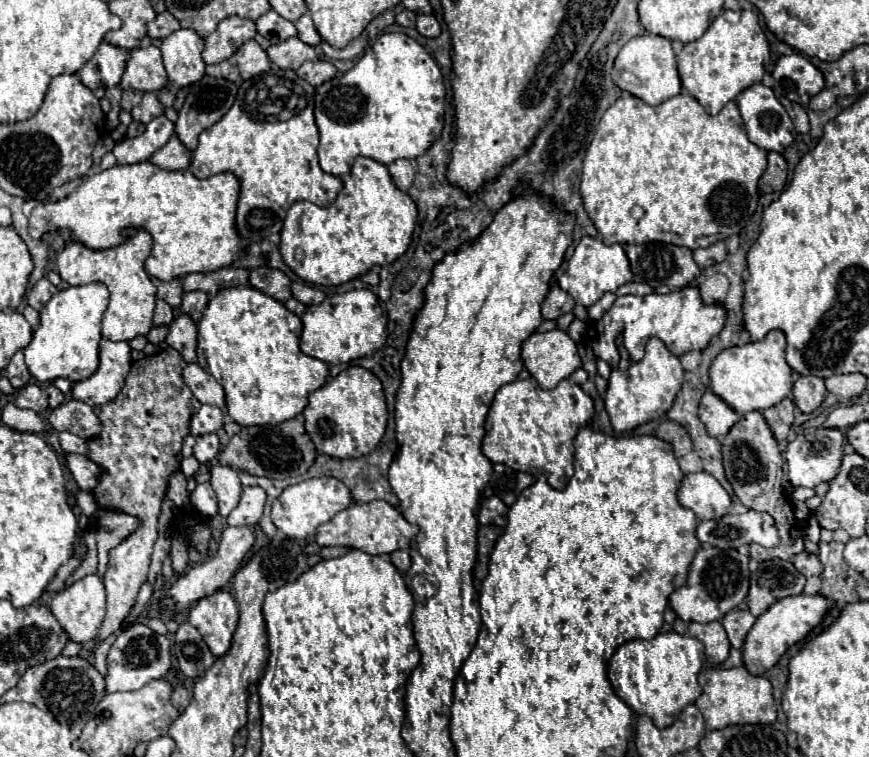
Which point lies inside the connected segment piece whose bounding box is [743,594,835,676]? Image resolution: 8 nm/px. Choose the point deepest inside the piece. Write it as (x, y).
(788, 621)

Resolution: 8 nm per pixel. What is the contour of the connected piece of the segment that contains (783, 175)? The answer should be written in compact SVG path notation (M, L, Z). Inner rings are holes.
M769 152L769 164L759 180L761 192L777 192L783 190L787 182L787 162L779 152Z

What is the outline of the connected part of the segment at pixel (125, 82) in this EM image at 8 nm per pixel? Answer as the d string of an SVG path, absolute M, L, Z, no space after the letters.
M155 46L135 48L121 78L121 86L125 90L141 90L141 92L159 92L161 88L165 88L167 72L163 66L161 50Z

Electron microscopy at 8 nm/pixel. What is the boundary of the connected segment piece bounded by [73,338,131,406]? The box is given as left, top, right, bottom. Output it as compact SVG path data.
M103 338L99 358L101 362L97 372L87 380L73 384L73 398L89 406L107 404L117 396L131 368L131 346L129 342Z

